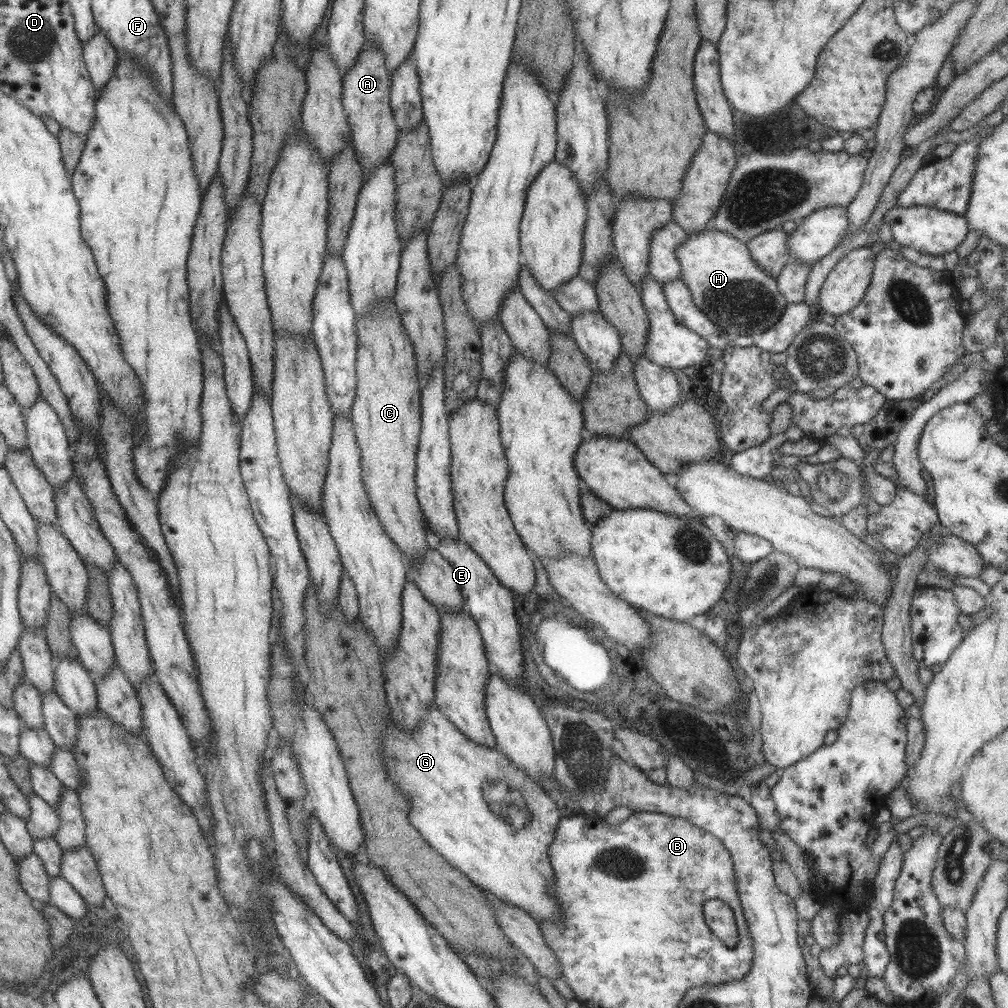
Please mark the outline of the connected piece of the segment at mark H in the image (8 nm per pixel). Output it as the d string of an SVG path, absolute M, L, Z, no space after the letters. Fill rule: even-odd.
M711 226L697 234L688 234L687 240L675 248L675 257L681 267L681 280L689 289L695 307L699 308L711 322L721 327L723 332L729 334L730 337L757 338L759 334L771 328L779 320L779 316L783 314L787 306L788 302L785 301L785 297L777 290L776 277L769 273L765 274L761 267L755 265L755 261L751 260L746 242L730 234L715 230Z

